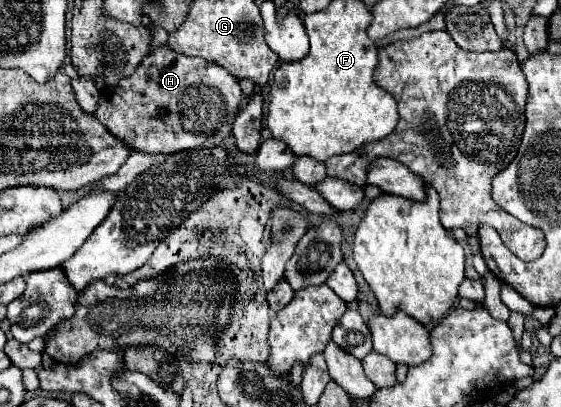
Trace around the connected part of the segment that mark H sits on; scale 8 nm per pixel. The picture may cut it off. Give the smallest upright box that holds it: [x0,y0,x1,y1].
[94,46,244,154]

